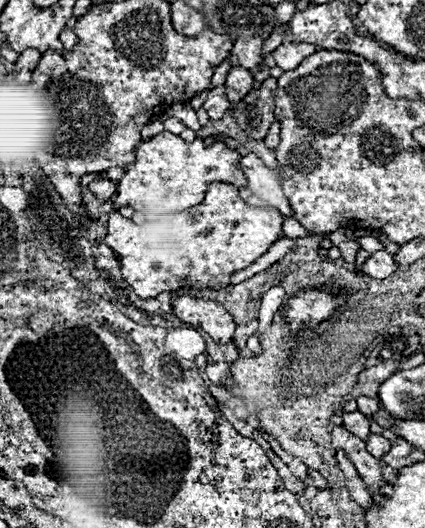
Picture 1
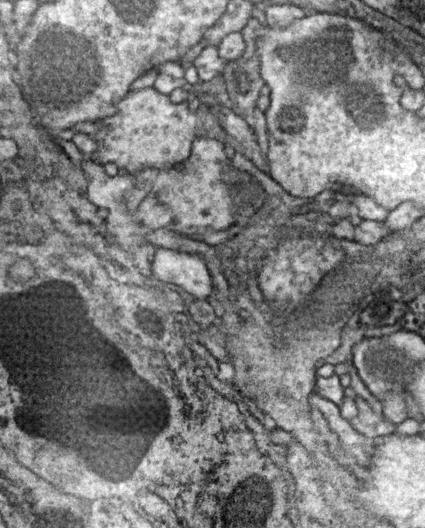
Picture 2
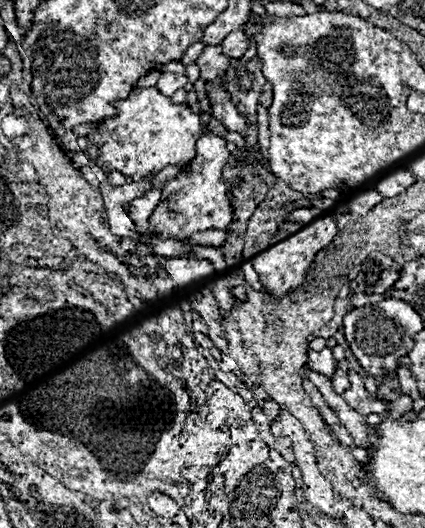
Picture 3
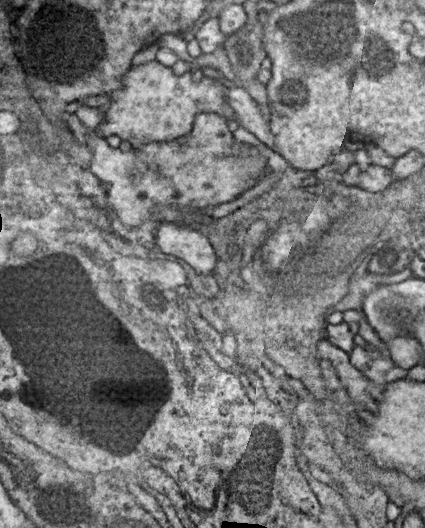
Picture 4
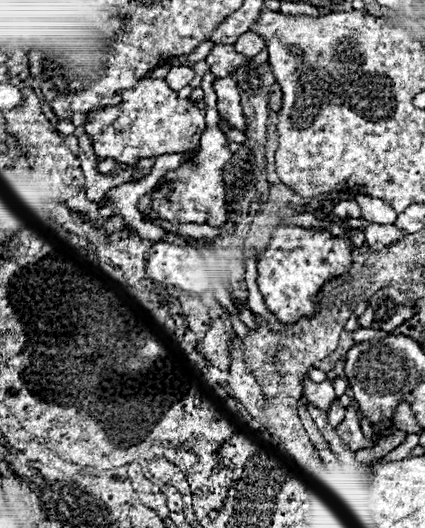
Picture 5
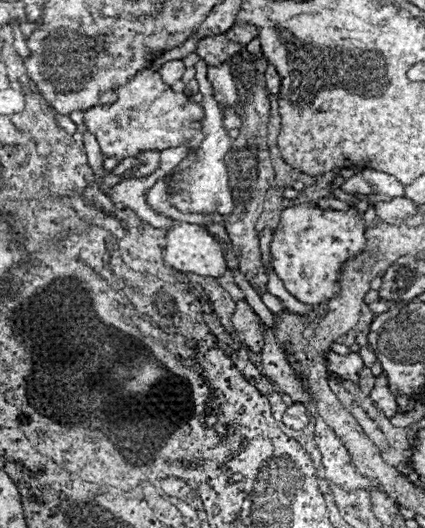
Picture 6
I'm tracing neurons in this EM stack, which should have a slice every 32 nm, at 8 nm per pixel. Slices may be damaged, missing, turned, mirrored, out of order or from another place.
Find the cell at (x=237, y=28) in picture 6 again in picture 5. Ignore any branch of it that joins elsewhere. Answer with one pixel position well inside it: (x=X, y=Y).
(x=250, y=44)

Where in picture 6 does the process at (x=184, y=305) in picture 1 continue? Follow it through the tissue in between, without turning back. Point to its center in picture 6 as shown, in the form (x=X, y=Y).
(x=189, y=248)

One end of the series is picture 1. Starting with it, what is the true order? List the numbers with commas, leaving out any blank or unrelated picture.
1, 4, 2, 3, 5, 6

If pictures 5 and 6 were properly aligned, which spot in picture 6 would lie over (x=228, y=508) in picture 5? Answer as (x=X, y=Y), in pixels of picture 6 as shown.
(x=244, y=520)

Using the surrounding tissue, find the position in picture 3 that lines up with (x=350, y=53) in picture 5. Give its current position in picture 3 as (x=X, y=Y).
(x=339, y=53)

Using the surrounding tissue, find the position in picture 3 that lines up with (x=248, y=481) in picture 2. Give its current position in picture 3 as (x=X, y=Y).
(x=252, y=472)

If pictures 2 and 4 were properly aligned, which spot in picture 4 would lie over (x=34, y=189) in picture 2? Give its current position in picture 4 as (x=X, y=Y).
(x=36, y=162)

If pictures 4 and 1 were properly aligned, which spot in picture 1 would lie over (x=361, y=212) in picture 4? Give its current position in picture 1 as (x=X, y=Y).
(x=371, y=299)

